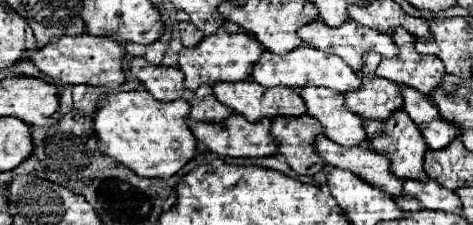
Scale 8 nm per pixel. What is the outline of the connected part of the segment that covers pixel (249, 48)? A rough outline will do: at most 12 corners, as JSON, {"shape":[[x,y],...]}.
{"shape":[[226,20],[182,48],[184,88],[250,76],[262,44]]}

